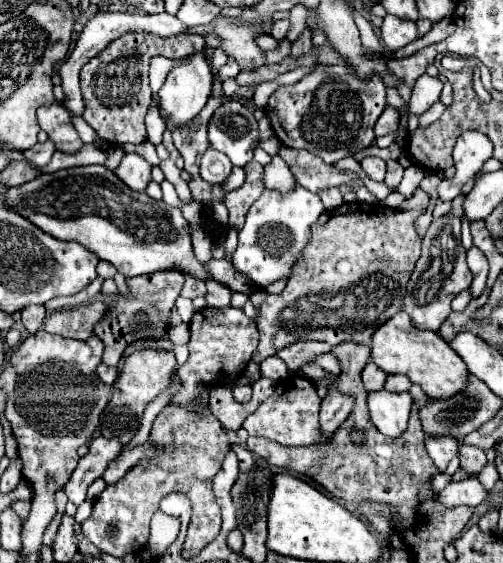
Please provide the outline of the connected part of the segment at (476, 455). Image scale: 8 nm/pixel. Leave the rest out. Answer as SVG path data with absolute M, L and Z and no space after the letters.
M464 445L460 451L460 469L468 469L472 475L480 473L482 467L486 465L486 453L478 447Z

